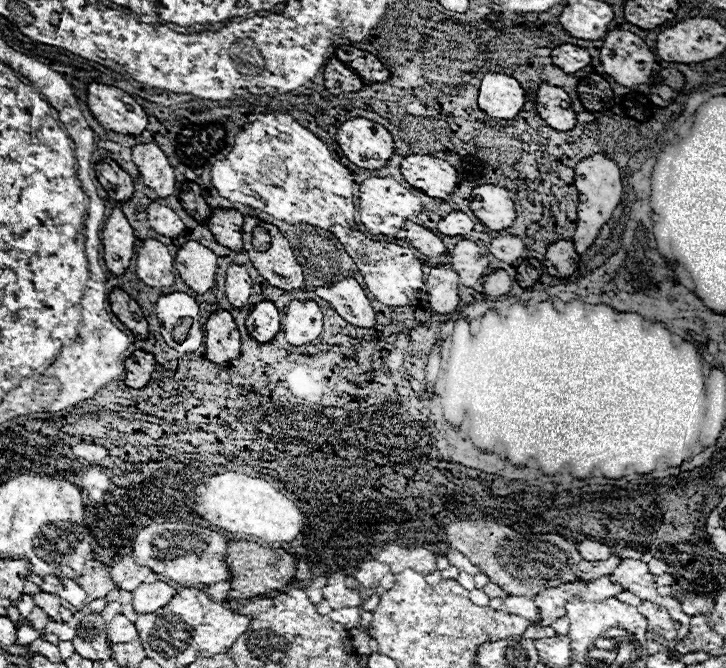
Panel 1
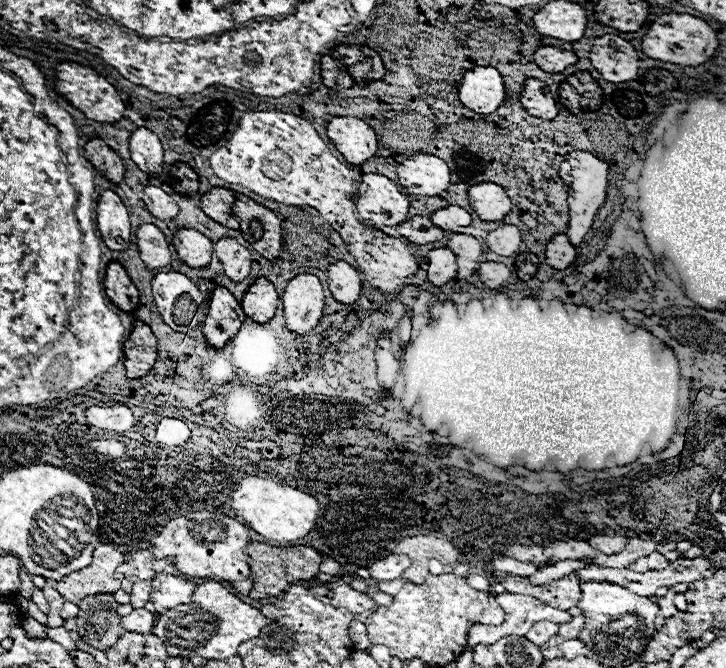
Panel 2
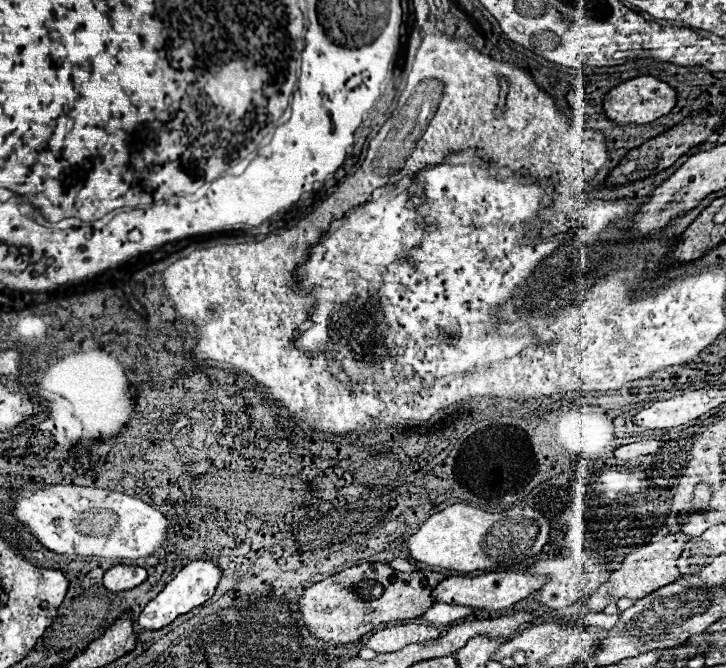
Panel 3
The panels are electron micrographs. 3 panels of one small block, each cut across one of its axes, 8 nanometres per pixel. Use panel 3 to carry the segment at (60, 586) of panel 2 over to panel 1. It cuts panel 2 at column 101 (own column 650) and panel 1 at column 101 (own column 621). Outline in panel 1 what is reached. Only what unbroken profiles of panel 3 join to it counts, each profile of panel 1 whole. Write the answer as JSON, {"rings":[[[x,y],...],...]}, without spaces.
{"rings":[[[88,560],[84,564],[84,570],[82,570],[82,576],[78,578],[78,584],[86,590],[86,600],[84,600],[86,604],[96,600],[96,598],[104,598],[110,590],[116,588],[110,574],[104,570],[102,562],[96,562],[96,560]]]}

